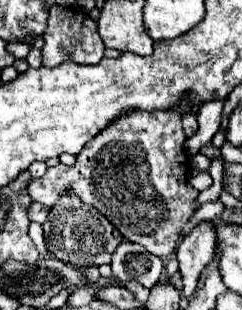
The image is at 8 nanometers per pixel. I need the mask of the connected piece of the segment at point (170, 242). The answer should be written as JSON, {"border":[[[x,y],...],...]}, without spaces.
{"border":[[[130,110],[100,130],[76,156],[74,166],[58,164],[48,168],[40,178],[40,184],[30,184],[28,190],[32,192],[32,200],[44,204],[46,208],[56,206],[62,196],[78,196],[80,202],[94,206],[102,216],[116,224],[126,240],[142,244],[148,248],[148,252],[166,260],[170,254],[174,254],[184,224],[198,210],[196,198],[200,192],[192,190],[188,184],[188,156],[184,152],[184,140],[186,136],[182,130],[182,120],[176,112]]]}

